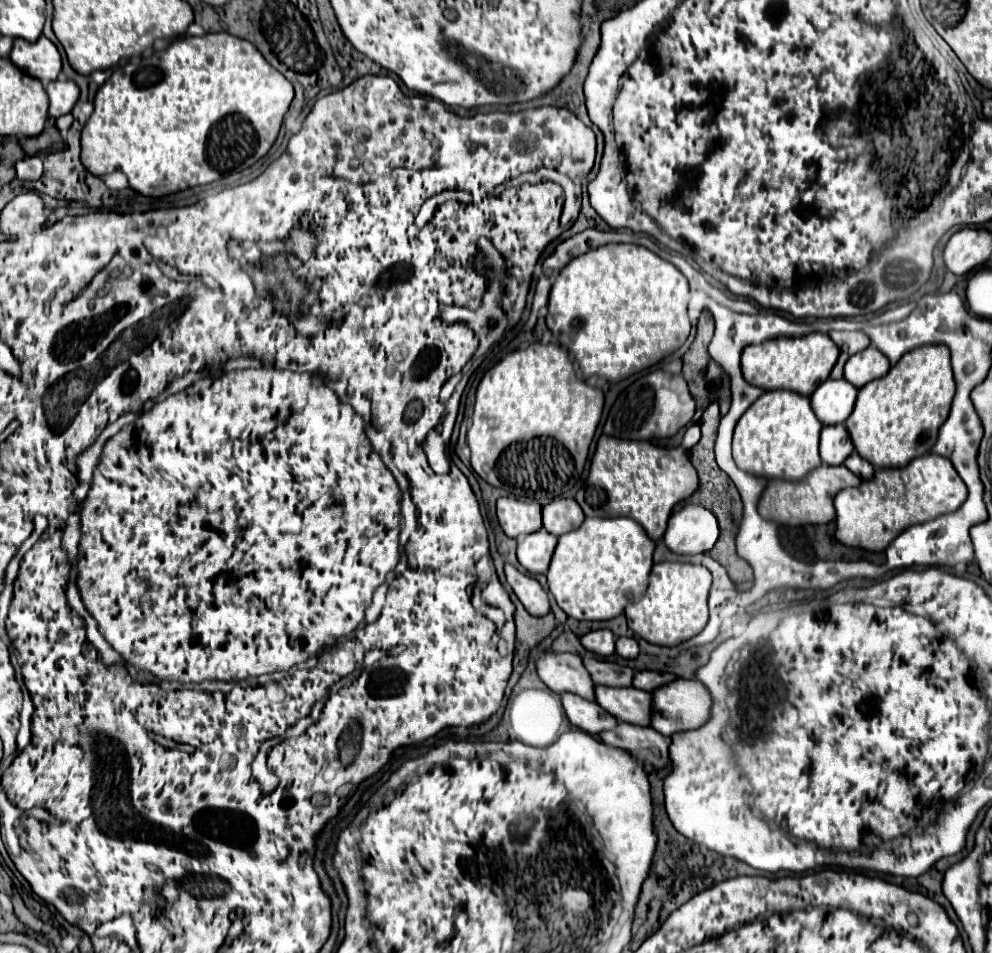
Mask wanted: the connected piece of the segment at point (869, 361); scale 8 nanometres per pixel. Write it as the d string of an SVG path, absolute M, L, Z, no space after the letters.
M874 346L858 352L858 356L852 356L846 362L844 378L850 380L856 388L862 388L864 384L882 378L890 370L888 358Z

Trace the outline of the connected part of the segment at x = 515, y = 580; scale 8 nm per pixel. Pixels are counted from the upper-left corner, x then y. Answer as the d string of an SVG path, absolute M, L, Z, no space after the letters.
M510 562L504 564L504 574L506 574L506 580L512 586L514 594L518 596L518 600L524 604L524 608L532 616L546 616L550 612L548 596L546 596L544 588L538 584L536 578L522 574Z

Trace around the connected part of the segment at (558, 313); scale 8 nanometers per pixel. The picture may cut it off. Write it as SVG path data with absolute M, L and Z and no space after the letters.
M606 244L582 256L572 258L556 276L548 302L546 324L552 336L574 354L584 376L606 376L610 382L628 378L660 362L668 352L678 350L688 334L690 320L686 314L688 280L670 262L636 244Z

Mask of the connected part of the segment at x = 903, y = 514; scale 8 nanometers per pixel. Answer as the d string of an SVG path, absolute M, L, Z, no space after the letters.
M938 454L914 458L904 468L882 468L874 478L864 480L856 488L844 488L836 494L836 532L834 536L846 546L880 552L898 532L910 524L934 520L946 512L958 510L968 496L966 484L954 470L954 464Z

